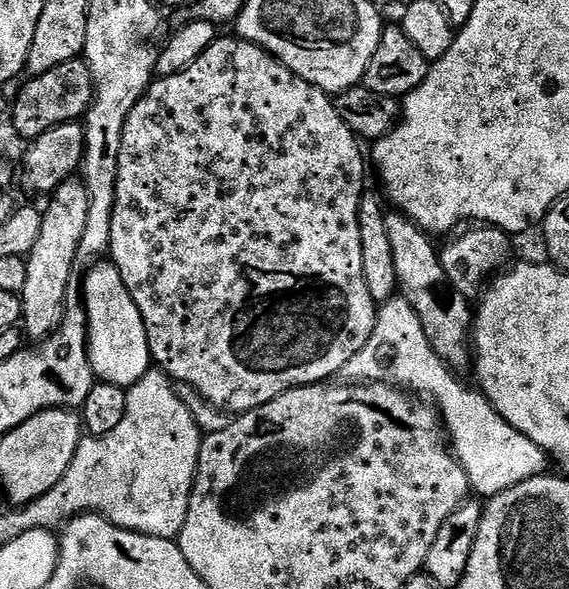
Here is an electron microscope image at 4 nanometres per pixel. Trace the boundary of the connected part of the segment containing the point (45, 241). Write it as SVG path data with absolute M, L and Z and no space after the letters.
M80 180L61 182L49 195L47 206L42 210L42 227L36 240L36 248L26 258L28 280L20 295L22 300L21 329L30 340L50 337L62 323L62 312L66 309L68 284L75 277L76 248L84 240L84 227L88 220L88 192Z

